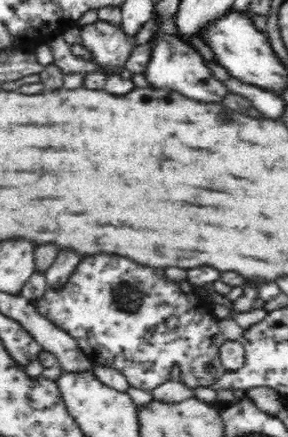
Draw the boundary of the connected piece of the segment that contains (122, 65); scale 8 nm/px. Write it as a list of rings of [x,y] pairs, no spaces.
[[[97,19],[80,27],[80,38],[90,54],[89,61],[106,76],[120,75],[122,70],[126,70],[126,64],[137,48],[134,37],[126,31],[122,21],[114,24]]]

